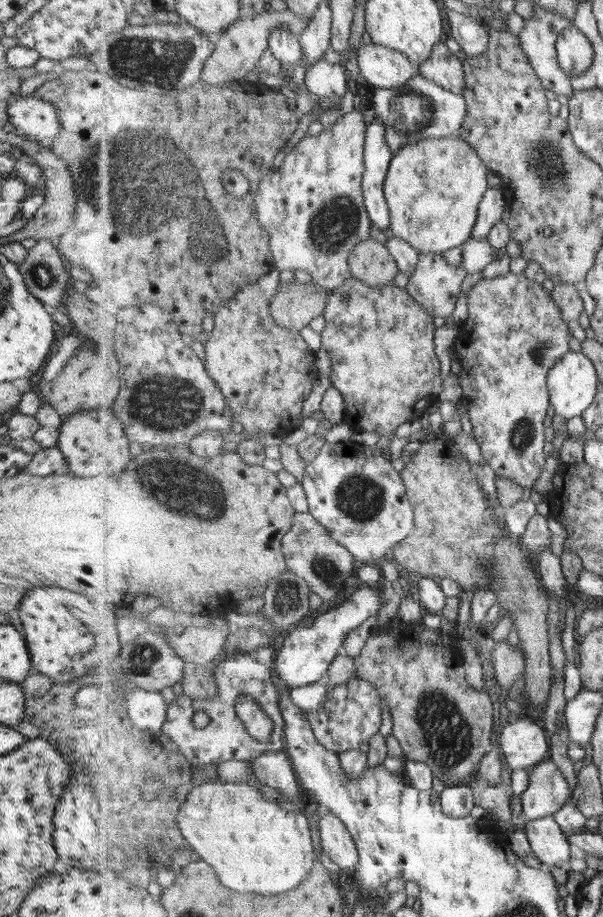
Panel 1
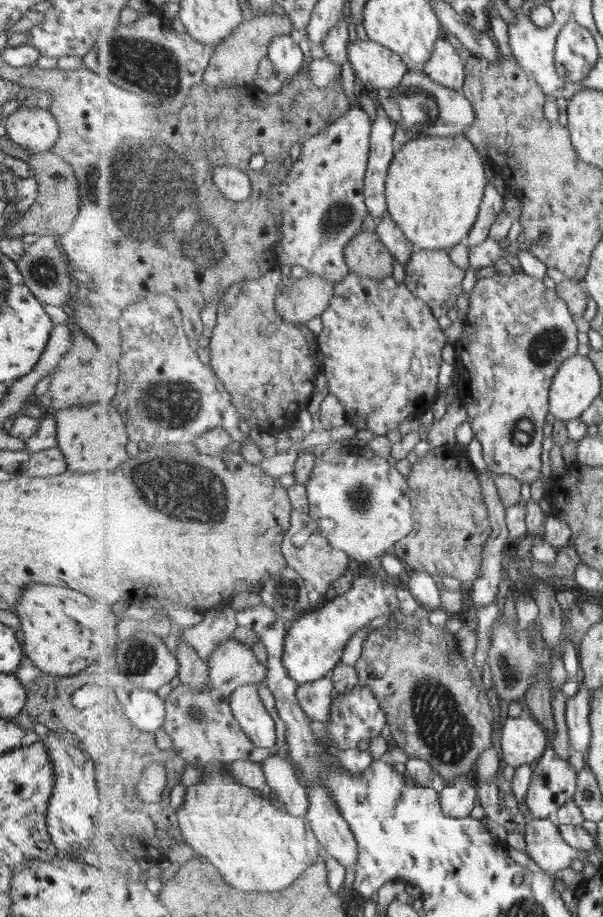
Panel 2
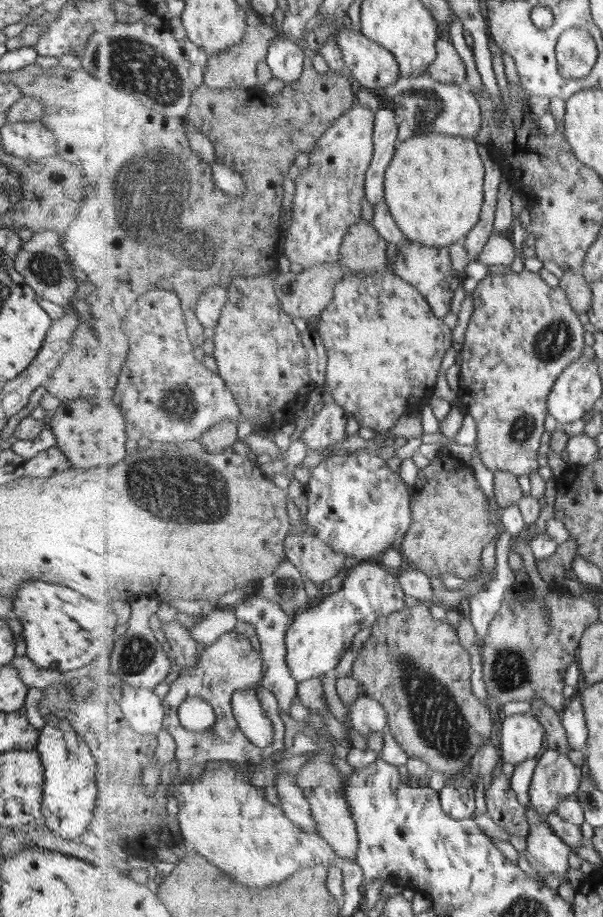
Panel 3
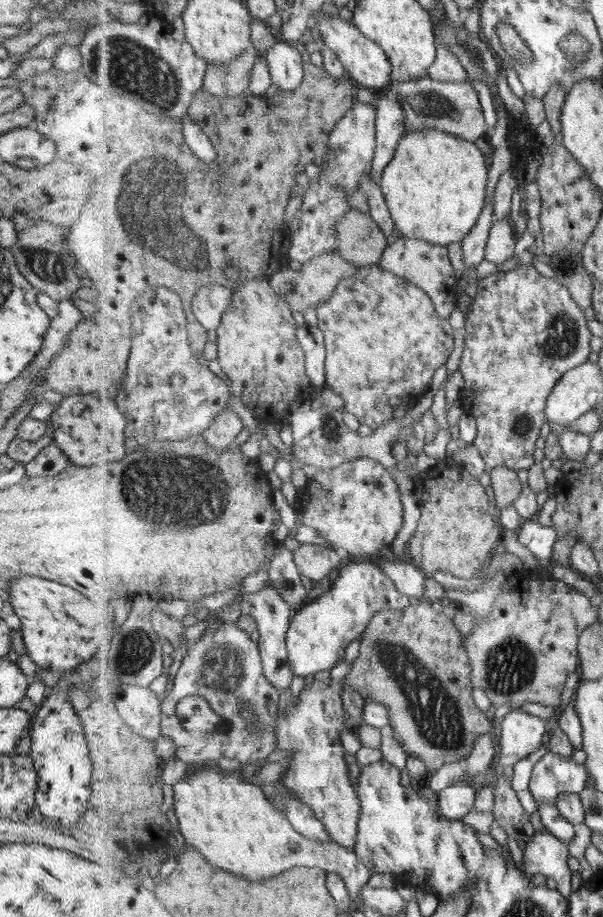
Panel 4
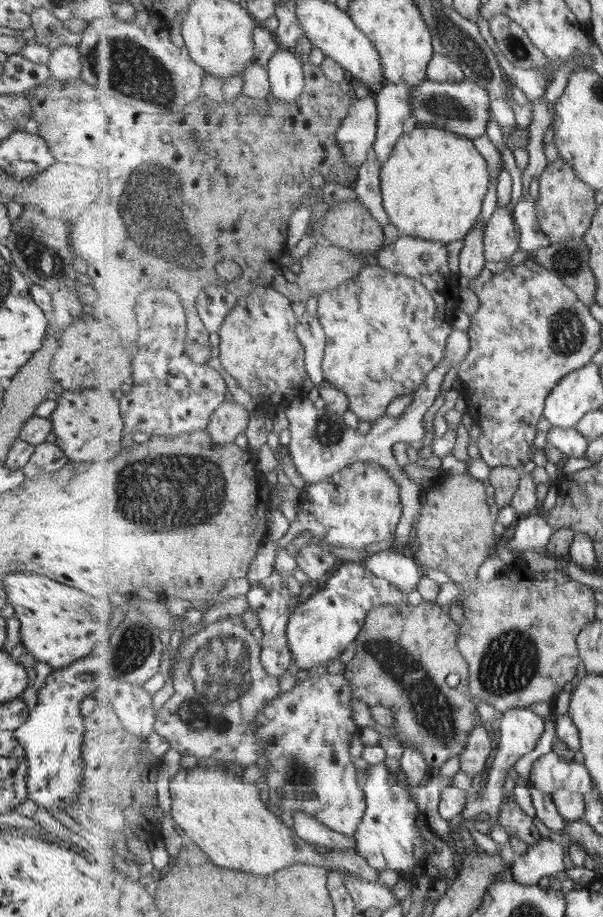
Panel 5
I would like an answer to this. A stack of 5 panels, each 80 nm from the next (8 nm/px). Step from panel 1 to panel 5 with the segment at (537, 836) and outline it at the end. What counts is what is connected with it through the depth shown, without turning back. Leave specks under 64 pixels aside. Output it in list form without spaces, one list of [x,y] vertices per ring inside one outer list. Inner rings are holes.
[[[541,838],[541,841],[539,841],[537,845],[529,846],[524,855],[519,855],[514,858],[511,869],[515,880],[519,881],[521,884],[535,886],[539,884],[541,878],[556,874],[560,882],[557,888],[566,894],[571,891],[575,882],[569,878],[567,873],[565,873],[565,862],[563,862],[563,860],[565,860],[565,852],[567,852],[567,848],[565,848],[563,844],[553,842],[553,840],[550,840],[549,838]]]

